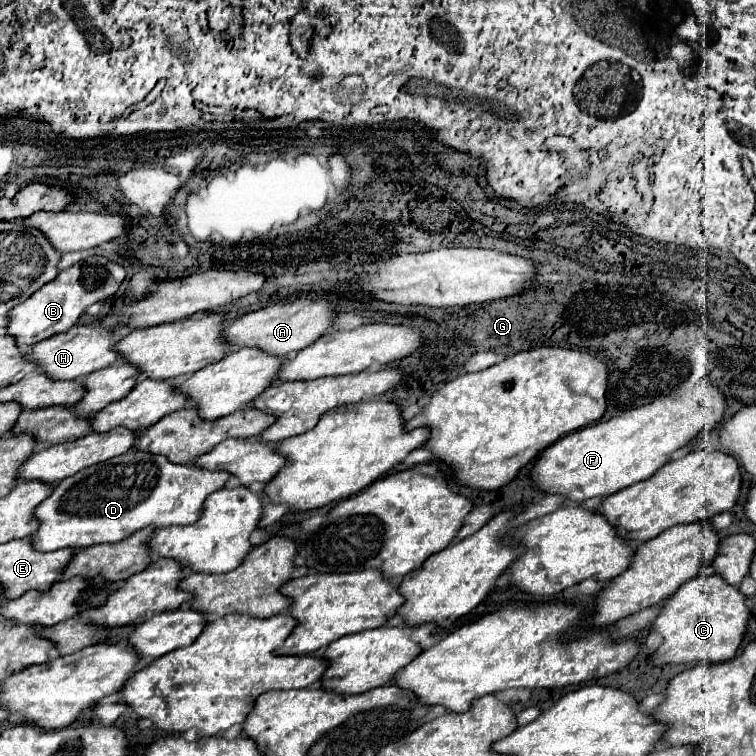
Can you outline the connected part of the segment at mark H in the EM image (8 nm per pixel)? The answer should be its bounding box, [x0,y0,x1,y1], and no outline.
[24,323,120,381]

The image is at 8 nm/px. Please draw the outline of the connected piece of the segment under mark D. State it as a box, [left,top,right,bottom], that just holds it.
[30,451,230,553]

